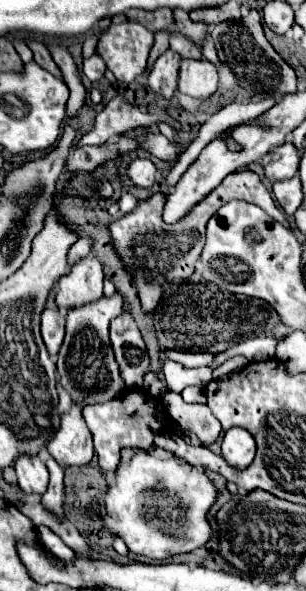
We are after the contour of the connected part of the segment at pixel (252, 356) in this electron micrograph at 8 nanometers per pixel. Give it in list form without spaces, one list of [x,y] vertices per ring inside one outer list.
[[[259,336],[259,338],[249,338],[247,342],[234,344],[225,352],[218,353],[215,362],[211,365],[212,369],[217,368],[233,356],[243,354],[249,362],[259,362],[259,360],[271,360],[275,354],[275,344],[277,338],[269,338],[269,336]]]

